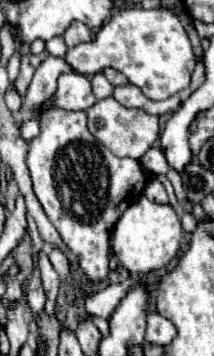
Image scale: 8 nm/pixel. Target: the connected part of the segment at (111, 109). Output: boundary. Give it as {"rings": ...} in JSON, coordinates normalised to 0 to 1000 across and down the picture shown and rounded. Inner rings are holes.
{"rings":[[[491,275],[463,281],[444,298],[425,298],[407,309],[416,320],[416,365],[425,376],[491,410],[509,416],[528,433],[584,444],[659,444],[706,410],[715,399],[743,388],[743,331],[715,320],[687,320],[678,309],[650,303],[584,303],[575,292],[556,292],[537,275]]]}

